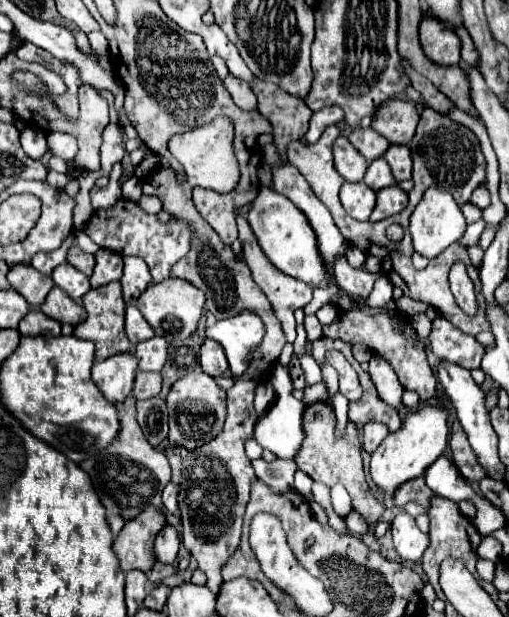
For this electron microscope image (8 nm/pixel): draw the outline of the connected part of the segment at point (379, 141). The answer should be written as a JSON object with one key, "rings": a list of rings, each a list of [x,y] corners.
{"rings":[[[355,129],[349,135],[349,141],[353,143],[353,147],[371,163],[379,157],[383,157],[383,153],[389,149],[389,141],[385,141],[385,137],[381,137],[377,131],[373,129]]]}

